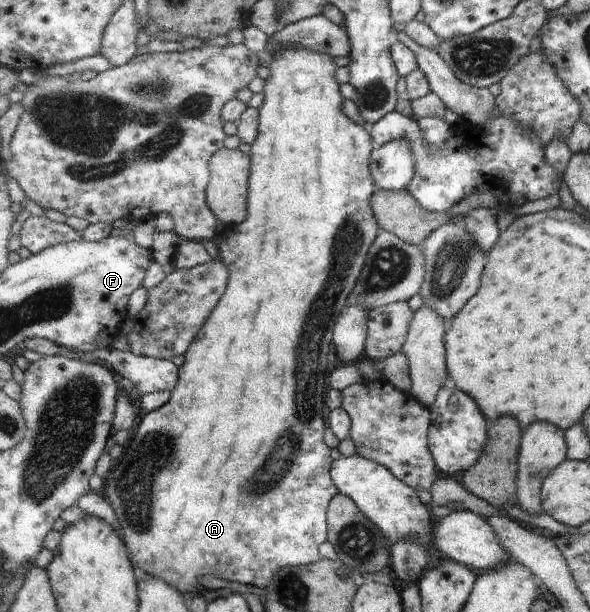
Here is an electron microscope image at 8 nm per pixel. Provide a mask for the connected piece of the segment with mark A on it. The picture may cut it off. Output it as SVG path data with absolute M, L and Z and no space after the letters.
M281 49L273 54L273 60L269 62L268 68L270 70L270 76L265 80L265 87L263 90L263 94L265 95L264 103L259 109L259 138L257 138L255 144L251 145L251 150L253 150L250 155L253 156L253 168L251 168L250 180L251 214L249 214L249 218L247 218L245 224L239 224L235 230L227 230L224 236L219 235L216 240L217 247L219 248L219 258L223 258L222 261L227 262L227 266L231 266L231 286L227 288L227 294L223 296L223 302L218 302L217 308L219 308L219 310L214 310L214 312L211 313L206 324L203 325L198 336L195 337L194 344L191 345L190 349L184 354L185 360L183 364L179 366L179 384L171 391L171 400L165 406L153 412L144 412L142 414L136 425L133 437L127 445L123 447L123 454L117 458L117 460L112 460L111 468L104 476L105 486L103 495L110 501L111 506L115 509L119 517L122 529L124 530L124 536L126 537L126 545L129 548L129 552L131 552L130 558L132 562L135 566L144 570L145 573L162 578L179 592L185 592L185 594L200 595L205 590L205 588L199 585L200 578L211 574L217 574L217 578L225 578L225 580L231 580L231 582L240 582L266 589L278 574L277 570L279 570L279 568L285 569L286 566L302 567L312 565L318 560L321 560L320 546L328 541L330 530L327 511L330 508L330 502L340 493L338 486L333 484L334 480L331 476L331 469L334 464L333 460L331 460L331 450L329 450L327 444L323 442L325 428L327 428L325 414L323 414L323 410L325 410L325 394L328 394L328 392L325 392L325 390L327 390L327 370L329 370L327 364L329 364L329 354L331 354L331 342L333 342L333 330L335 330L336 322L338 321L339 315L345 311L349 305L348 300L350 294L353 292L359 277L362 276L362 270L366 265L367 255L370 253L370 248L374 245L375 239L378 237L377 234L379 234L380 226L378 225L378 220L372 207L372 198L378 187L373 178L372 170L370 169L371 157L376 145L374 138L365 130L365 127L357 125L351 118L347 118L347 116L341 112L341 104L343 104L344 98L343 94L341 94L341 88L339 88L340 84L335 80L337 64L333 62L331 55L324 55L317 51L310 51L307 49Z

